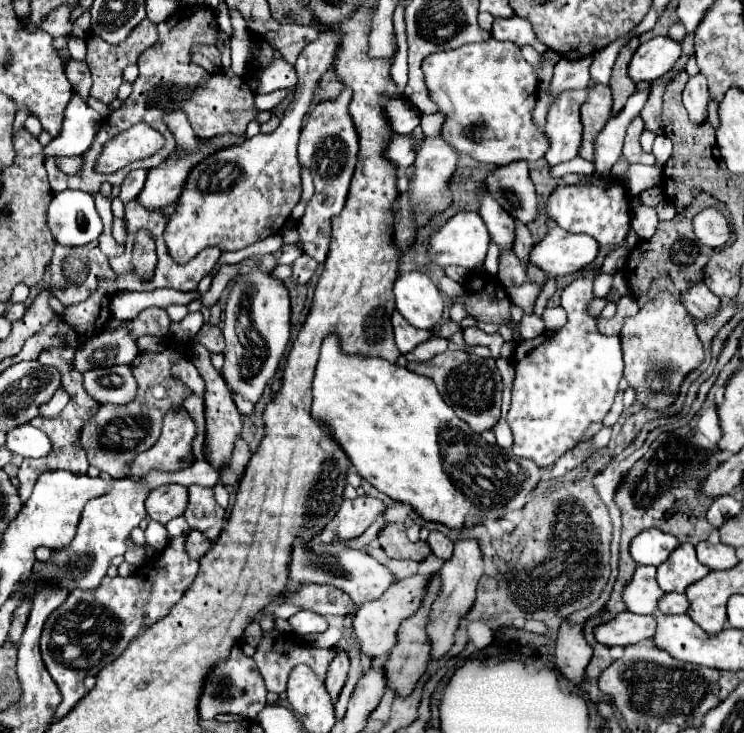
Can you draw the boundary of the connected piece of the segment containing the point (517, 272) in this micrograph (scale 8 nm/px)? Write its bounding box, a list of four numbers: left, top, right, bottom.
[499,249,527,287]

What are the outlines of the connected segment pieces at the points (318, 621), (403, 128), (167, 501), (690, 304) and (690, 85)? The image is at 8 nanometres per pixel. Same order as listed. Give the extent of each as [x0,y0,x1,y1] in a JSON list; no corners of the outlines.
[[289,611,325,633],[385,99,421,135],[145,485,187,523],[681,281,719,319],[683,73,709,123]]

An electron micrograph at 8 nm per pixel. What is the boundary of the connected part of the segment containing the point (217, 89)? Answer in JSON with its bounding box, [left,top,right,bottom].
[45,5,255,195]

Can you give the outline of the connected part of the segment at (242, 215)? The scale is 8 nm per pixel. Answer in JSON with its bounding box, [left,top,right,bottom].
[165,29,337,263]

